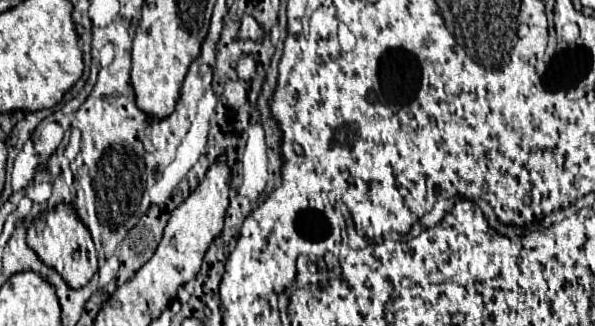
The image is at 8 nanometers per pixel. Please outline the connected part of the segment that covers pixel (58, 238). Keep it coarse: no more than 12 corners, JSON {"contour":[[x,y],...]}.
{"contour":[[69,204],[27,230],[27,246],[69,288],[97,272],[89,230]]}

